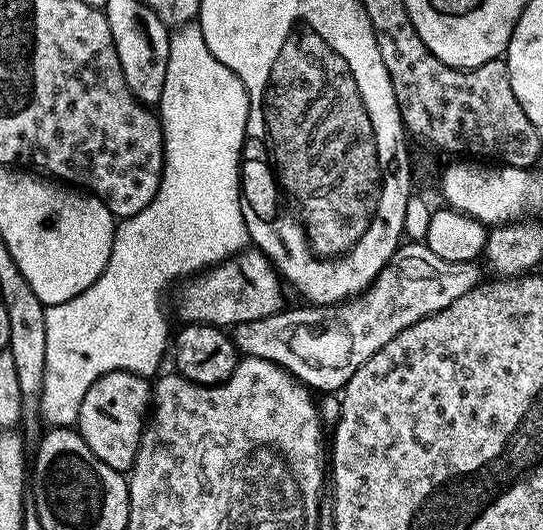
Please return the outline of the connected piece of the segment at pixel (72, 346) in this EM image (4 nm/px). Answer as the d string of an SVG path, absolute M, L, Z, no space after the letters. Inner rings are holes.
M186 23L180 26L169 39L167 79L163 83L163 95L161 96L159 106L161 136L165 146L165 167L161 170L161 182L157 188L157 196L151 199L151 203L147 203L147 207L143 207L143 211L139 211L135 215L116 222L113 230L111 259L107 259L107 267L103 267L99 279L95 283L91 283L91 287L87 287L87 291L83 291L79 295L75 295L58 305L50 305L45 310L45 322L47 323L47 367L43 375L43 391L41 392L41 408L39 413L42 418L46 417L50 421L48 423L50 426L72 426L79 415L79 407L83 403L83 395L87 395L91 383L95 383L95 379L99 379L111 371L123 371L126 369L129 373L134 373L140 377L152 378L158 372L156 369L160 367L161 360L165 357L165 348L168 345L170 348L171 345L171 329L169 333L169 321L165 318L164 305L165 292L168 291L169 284L171 284L171 289L174 282L180 283L206 269L212 269L214 265L219 265L231 257L236 257L238 253L242 252L250 244L247 223L241 210L243 204L241 161L243 165L243 150L246 139L245 128L247 127L248 118L249 96L243 87L243 83L235 75L235 71L223 67L223 63L219 63L219 59L215 59L215 55L211 55L207 43L203 39L203 31L200 27L193 23Z

